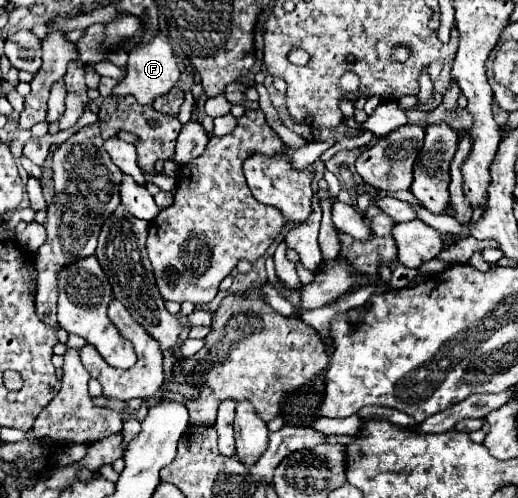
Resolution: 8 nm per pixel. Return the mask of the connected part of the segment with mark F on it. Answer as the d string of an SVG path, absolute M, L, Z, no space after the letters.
M159 33L149 43L139 43L129 51L127 63L127 77L113 89L113 95L133 95L141 105L153 105L157 97L167 95L179 81L179 67L171 49L169 39Z

